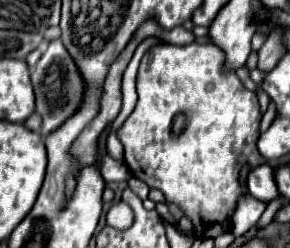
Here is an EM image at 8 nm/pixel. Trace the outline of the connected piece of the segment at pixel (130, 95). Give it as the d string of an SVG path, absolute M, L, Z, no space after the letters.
M145 39L145 41L137 47L137 51L135 51L135 55L133 55L131 63L127 65L125 75L123 75L123 107L121 107L121 113L117 115L117 119L113 121L111 131L117 131L117 129L125 123L125 119L131 115L131 111L135 109L135 103L137 103L135 75L137 75L137 69L139 69L139 61L141 61L143 53L145 53L149 47L153 47L155 43L159 43L159 39Z

